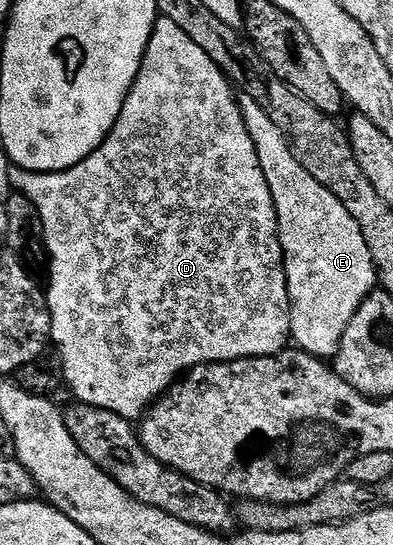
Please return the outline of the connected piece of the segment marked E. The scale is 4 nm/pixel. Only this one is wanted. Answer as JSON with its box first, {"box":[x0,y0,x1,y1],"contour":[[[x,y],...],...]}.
{"box":[238,94,377,358],"contour":[[[246,94],[238,97],[249,136],[257,146],[257,156],[261,158],[261,170],[265,170],[265,178],[269,182],[269,190],[273,194],[273,202],[279,219],[279,241],[283,251],[283,265],[287,274],[289,286],[289,300],[291,302],[291,340],[302,351],[320,358],[334,357],[341,338],[349,326],[349,322],[357,314],[357,310],[367,301],[367,295],[376,291],[377,273],[373,254],[369,254],[369,246],[365,246],[365,234],[361,234],[361,226],[345,210],[343,203],[334,196],[293,154],[289,142],[277,130],[273,118],[253,102],[253,98]]]}

